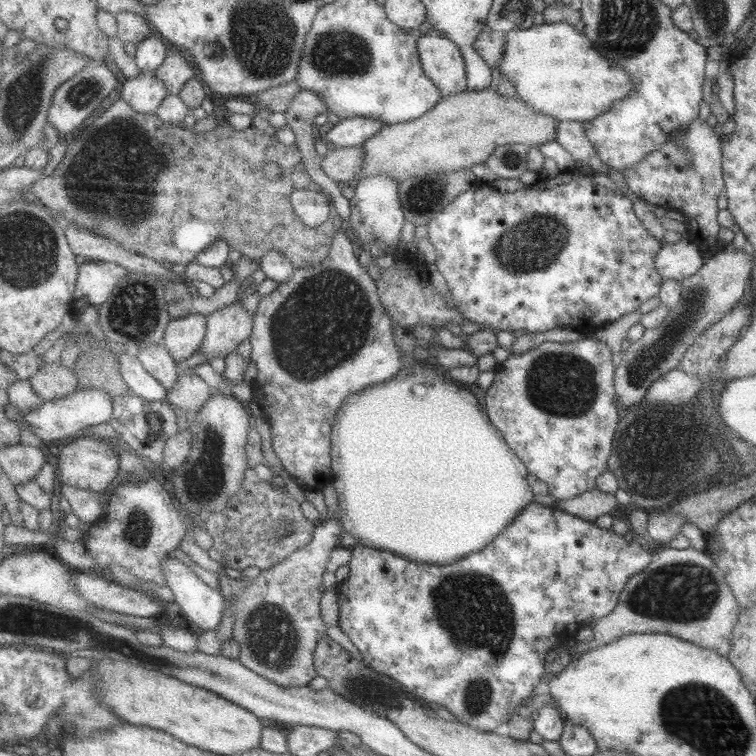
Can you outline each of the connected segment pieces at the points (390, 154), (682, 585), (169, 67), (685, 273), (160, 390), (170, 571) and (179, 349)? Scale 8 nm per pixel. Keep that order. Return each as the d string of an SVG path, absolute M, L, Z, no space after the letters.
M495 90L465 91L443 98L424 117L397 125L387 125L362 144L366 155L362 171L354 183L376 174L388 174L401 184L412 176L457 172L486 163L496 146L526 144L530 147L553 141L559 122L533 111L523 99L505 98Z
M692 547L685 550L663 548L652 554L648 566L629 578L613 610L593 622L592 643L606 645L625 634L671 634L726 657L731 650L732 630L737 622L739 611L740 608L723 579L723 572L715 566L706 553L694 550Z
M171 47L165 63L155 71L155 75L169 88L169 95L180 96L181 88L195 79L195 66L187 52Z
M681 238L675 243L663 244L652 260L653 266L659 273L662 280L670 278L671 280L675 280L680 283L684 278L688 278L692 274L695 274L704 263L704 256L701 256L698 249L699 246L700 245L688 242L686 238Z
M120 351L116 354L125 382L129 385L130 393L152 401L165 401L169 390L157 380L141 362L137 352Z
M174 557L165 560L164 570L168 588L176 598L174 606L182 616L186 617L189 626L197 628L199 632L219 629L226 610L226 600L221 585L217 587L209 586L185 562L181 562Z
M203 313L188 314L184 317L172 319L165 334L163 344L169 349L172 357L182 366L184 360L191 358L193 352L198 352L205 344L208 333L208 316Z

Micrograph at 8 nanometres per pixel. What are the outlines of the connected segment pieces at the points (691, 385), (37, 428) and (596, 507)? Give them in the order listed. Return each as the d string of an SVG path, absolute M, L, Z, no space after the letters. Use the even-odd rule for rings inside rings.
M677 368L668 370L658 376L644 394L647 402L663 402L677 406L694 400L700 388L700 377L695 374L685 374Z
M91 388L89 390L78 390L65 398L46 401L40 408L23 412L24 422L30 426L32 432L39 437L44 444L51 440L61 438L77 438L91 426L108 423L114 415L115 402L103 389Z
M598 493L579 494L570 499L556 501L558 509L564 510L577 518L593 521L599 515L611 512L618 502L614 495Z

